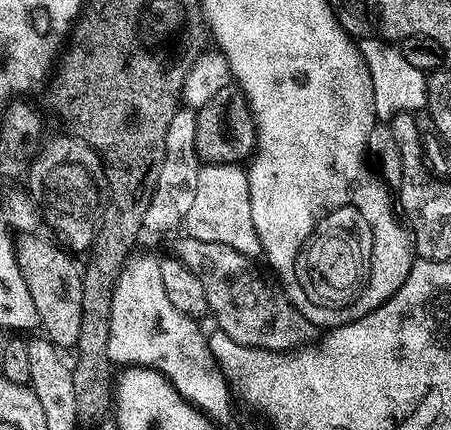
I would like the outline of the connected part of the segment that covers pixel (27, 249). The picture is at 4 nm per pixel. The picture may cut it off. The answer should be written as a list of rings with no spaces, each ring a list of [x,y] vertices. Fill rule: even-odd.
[[[25,233],[25,238],[16,242],[16,259],[22,280],[26,280],[30,300],[34,300],[34,308],[38,308],[39,329],[43,337],[50,339],[56,346],[75,347],[78,332],[82,328],[81,267],[78,262],[76,266],[72,259],[75,257],[63,245],[57,244],[51,237],[35,238],[32,234]]]

